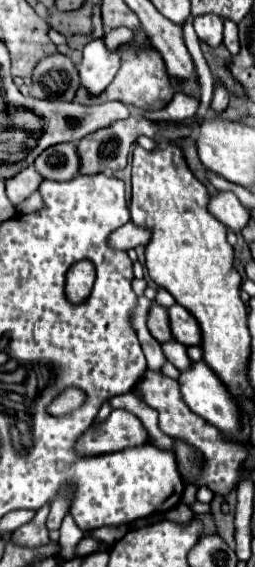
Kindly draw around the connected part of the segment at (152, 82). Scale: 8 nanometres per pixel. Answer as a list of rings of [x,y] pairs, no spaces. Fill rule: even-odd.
[[[151,49],[151,53],[125,53],[123,57],[123,65],[119,69],[119,73],[115,75],[115,79],[111,81],[111,85],[99,93],[99,97],[87,97],[87,93],[77,91],[77,101],[91,105],[91,103],[103,103],[103,101],[113,101],[119,99],[123,103],[131,103],[139,109],[161,109],[171,101],[173,93],[169,93],[169,81],[167,81],[167,73],[165,73],[165,63],[161,59],[161,55],[157,51]]]

